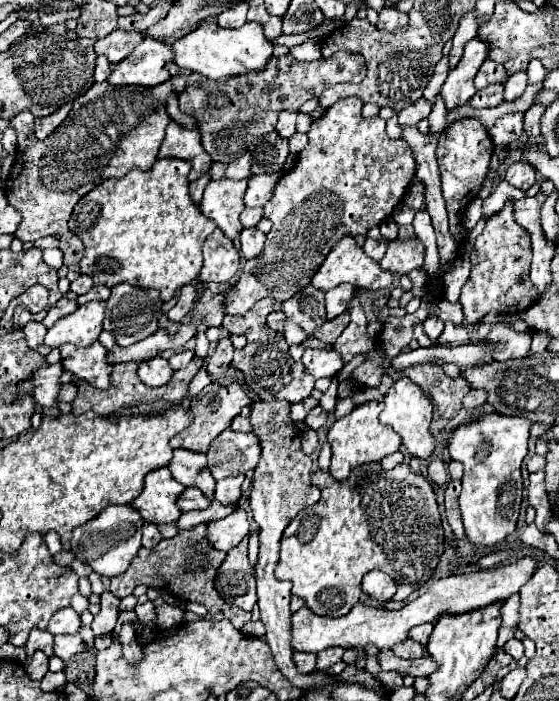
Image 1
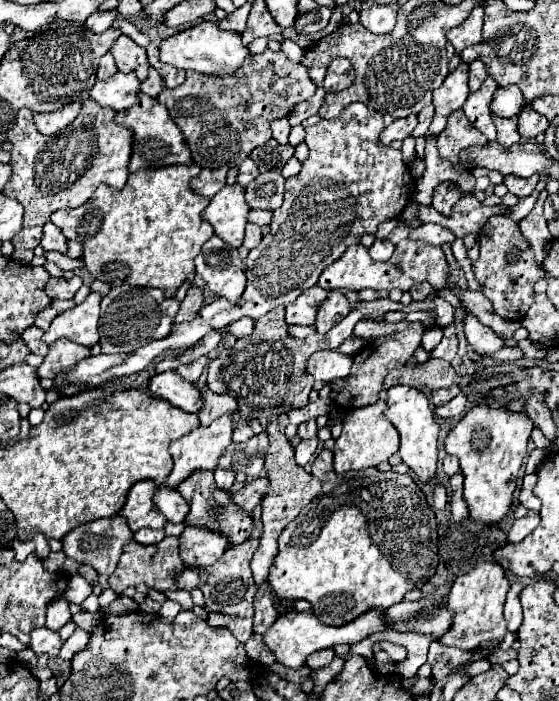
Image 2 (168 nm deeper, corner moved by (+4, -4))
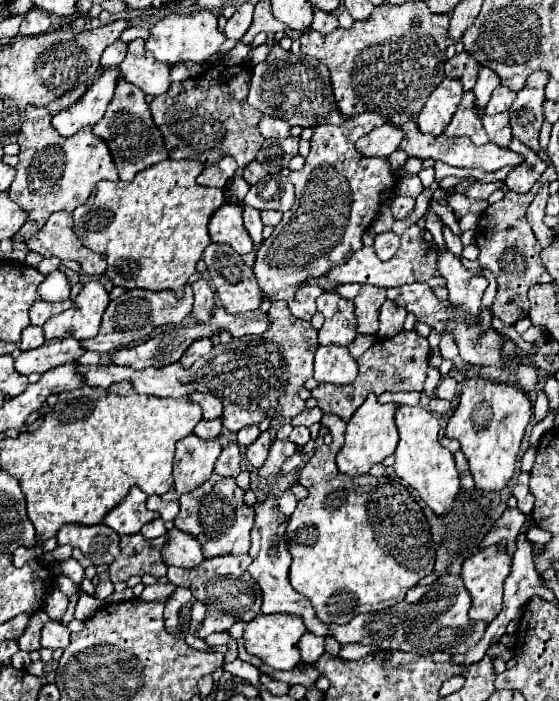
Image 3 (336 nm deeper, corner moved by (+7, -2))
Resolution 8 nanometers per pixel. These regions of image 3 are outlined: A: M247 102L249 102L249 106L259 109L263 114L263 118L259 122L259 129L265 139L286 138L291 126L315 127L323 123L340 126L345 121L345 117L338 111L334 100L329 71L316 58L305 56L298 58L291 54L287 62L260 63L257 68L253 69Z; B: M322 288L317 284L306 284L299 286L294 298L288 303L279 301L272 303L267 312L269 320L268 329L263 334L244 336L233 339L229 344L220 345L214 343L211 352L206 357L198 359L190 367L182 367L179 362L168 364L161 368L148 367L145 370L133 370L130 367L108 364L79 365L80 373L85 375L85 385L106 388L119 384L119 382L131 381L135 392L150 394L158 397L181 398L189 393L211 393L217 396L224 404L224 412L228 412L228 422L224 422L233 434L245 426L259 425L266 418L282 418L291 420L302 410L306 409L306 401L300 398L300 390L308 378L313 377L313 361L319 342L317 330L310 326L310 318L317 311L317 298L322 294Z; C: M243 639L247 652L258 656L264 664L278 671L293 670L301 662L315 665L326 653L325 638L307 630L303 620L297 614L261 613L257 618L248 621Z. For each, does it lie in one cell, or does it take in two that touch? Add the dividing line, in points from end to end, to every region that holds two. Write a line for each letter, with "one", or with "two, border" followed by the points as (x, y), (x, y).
A: two, border (263, 115), (281, 117), (291, 125)
B: two, border (288, 303), (287, 308), (296, 317), (308, 321)
C: two, border (308, 631), (297, 641), (298, 653), (302, 661)

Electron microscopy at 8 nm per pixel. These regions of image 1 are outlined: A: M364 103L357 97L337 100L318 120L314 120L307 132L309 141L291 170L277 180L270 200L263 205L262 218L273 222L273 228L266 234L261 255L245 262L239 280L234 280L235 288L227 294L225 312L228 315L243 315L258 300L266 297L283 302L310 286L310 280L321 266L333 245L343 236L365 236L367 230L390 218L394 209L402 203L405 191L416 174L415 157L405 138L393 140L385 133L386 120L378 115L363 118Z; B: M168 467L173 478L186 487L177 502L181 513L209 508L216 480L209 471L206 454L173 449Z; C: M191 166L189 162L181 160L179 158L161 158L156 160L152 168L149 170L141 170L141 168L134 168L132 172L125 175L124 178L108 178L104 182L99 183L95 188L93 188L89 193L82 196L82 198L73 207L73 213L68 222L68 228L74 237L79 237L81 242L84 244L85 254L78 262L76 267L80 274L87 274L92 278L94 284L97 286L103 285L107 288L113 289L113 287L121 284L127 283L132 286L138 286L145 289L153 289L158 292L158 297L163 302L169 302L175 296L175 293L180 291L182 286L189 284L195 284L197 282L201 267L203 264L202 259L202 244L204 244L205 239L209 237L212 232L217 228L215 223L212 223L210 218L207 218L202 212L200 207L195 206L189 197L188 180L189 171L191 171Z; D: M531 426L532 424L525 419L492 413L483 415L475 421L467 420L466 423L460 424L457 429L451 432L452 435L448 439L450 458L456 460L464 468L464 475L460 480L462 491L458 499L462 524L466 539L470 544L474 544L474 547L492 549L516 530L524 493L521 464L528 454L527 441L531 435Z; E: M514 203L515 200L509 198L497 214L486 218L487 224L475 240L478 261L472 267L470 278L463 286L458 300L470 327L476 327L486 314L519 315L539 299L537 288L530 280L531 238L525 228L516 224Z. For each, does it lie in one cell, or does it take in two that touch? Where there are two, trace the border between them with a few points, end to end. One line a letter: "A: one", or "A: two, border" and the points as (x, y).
A: one
B: two, border (186, 487), (197, 487), (211, 499)
C: one
D: one
E: one

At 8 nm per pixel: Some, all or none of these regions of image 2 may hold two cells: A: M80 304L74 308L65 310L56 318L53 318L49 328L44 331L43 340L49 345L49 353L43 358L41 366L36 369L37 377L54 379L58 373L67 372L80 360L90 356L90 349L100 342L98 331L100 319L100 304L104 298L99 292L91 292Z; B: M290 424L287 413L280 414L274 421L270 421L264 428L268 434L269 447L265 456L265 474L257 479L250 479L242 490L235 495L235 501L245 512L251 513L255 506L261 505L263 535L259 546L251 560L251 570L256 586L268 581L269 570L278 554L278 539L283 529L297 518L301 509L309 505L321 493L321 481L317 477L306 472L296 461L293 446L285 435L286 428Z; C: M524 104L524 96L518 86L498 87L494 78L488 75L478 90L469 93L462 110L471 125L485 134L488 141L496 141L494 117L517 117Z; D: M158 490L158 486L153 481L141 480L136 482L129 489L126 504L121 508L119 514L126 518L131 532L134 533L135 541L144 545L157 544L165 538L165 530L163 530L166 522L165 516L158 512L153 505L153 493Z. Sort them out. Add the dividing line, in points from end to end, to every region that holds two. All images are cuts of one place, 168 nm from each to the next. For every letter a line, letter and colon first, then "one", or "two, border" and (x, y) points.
A: two, border (49, 345), (55, 339), (66, 336), (89, 347)
B: two, border (264, 474), (268, 477), (269, 486), (260, 503)
C: two, border (498, 87), (492, 94), (489, 104), (489, 109), (494, 116)
D: two, border (162, 528), (143, 527), (134, 533)

